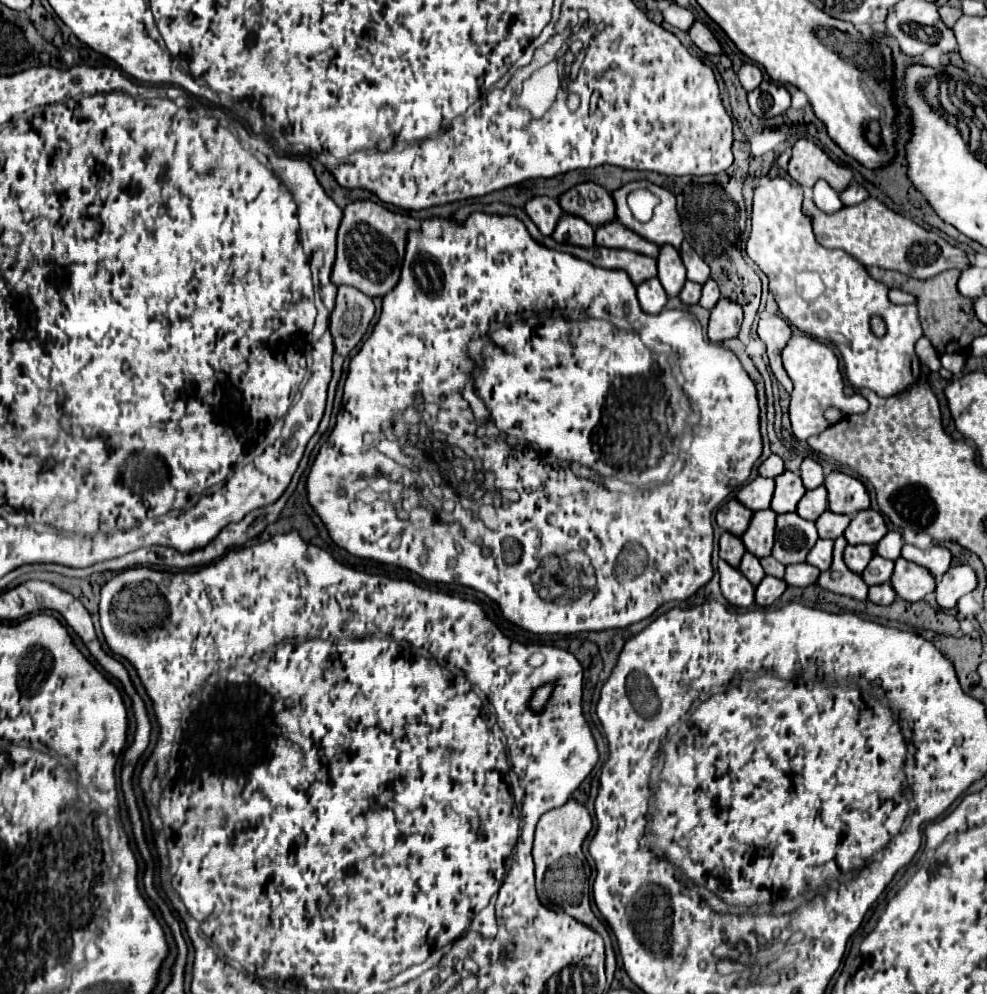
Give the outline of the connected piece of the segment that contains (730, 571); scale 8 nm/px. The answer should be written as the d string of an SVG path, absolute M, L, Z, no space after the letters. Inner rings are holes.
M718 560L718 572L720 572L720 588L724 598L732 606L748 608L754 604L754 586L738 568L732 568L728 562Z

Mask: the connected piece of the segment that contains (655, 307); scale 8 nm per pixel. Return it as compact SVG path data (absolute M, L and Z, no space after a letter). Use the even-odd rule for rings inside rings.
M658 278L654 280L646 280L642 284L636 286L638 288L638 300L640 300L640 308L648 314L658 314L666 302L668 302L668 296L660 284Z

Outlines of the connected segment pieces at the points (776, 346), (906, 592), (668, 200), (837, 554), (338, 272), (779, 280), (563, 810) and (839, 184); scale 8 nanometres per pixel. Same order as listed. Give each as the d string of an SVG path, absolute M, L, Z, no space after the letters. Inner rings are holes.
M764 316L760 318L758 322L758 336L762 338L762 342L768 346L768 358L770 358L770 368L776 376L776 380L786 388L786 390L792 390L792 382L782 366L782 348L788 344L790 340L790 326L784 318L780 316Z
M904 558L896 560L896 568L890 578L890 584L896 590L896 594L906 602L918 602L926 594L934 592L936 588L936 582L926 568L914 562L908 562Z
M640 180L640 182L630 182L618 190L612 192L612 198L614 198L614 204L616 204L616 218L630 230L634 230L636 234L640 234L642 238L662 246L662 244L674 244L674 248L680 248L682 240L684 240L684 234L682 234L682 226L680 226L680 216L676 212L676 200L674 196L662 188L662 186L656 186L648 180ZM636 188L646 188L650 190L654 196L658 196L658 206L654 208L654 216L648 220L648 222L638 222L628 204L626 204L626 196L630 190L636 190Z
M840 536L834 542L834 562L832 568L822 572L818 578L820 588L836 592L836 594L844 594L844 596L852 596L856 600L866 600L868 598L868 586L862 580L860 574L852 572L844 560L842 560L842 552L846 548L846 538Z
M356 200L344 208L344 216L338 228L338 252L332 270L332 282L336 286L348 284L368 296L388 294L400 280L400 268L404 260L406 232L414 226L414 220L406 214L394 214L382 204L370 200Z
M774 178L764 184L760 184L754 190L754 208L752 208L752 232L746 242L748 256L760 266L760 270L768 276L770 280L770 292L776 296L780 312L786 320L790 320L798 330L832 342L844 360L844 370L846 370L846 380L854 388L870 388L880 396L894 396L906 390L910 384L914 384L920 376L920 360L916 358L914 344L922 336L922 326L918 320L918 306L916 304L902 304L896 306L888 300L888 288L880 282L876 282L866 268L846 254L844 250L830 250L818 244L814 230L812 230L812 220L802 212L802 192L794 184L786 182L784 178ZM804 270L816 270L822 274L824 280L824 292L816 300L804 300L796 292L796 274ZM874 314L880 314L886 320L886 336L876 338L870 330L870 318Z
M568 800L564 806L546 812L538 826L532 846L532 858L536 866L536 890L540 902L550 910L562 910L568 916L580 920L586 926L596 928L598 934L606 938L606 926L592 914L590 908L590 868L582 854L582 842L592 828L592 818L588 810L576 800Z
M800 138L792 148L792 158L788 164L788 174L804 186L814 186L816 180L826 180L834 190L842 192L852 180L852 172L844 166L838 166L830 156L820 150L814 142Z

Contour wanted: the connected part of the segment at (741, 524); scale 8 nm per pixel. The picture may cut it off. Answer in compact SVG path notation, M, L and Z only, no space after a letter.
M730 498L728 502L724 502L716 512L718 526L724 528L726 532L732 532L734 536L742 536L746 532L750 518L752 518L750 508L740 504L736 498Z

